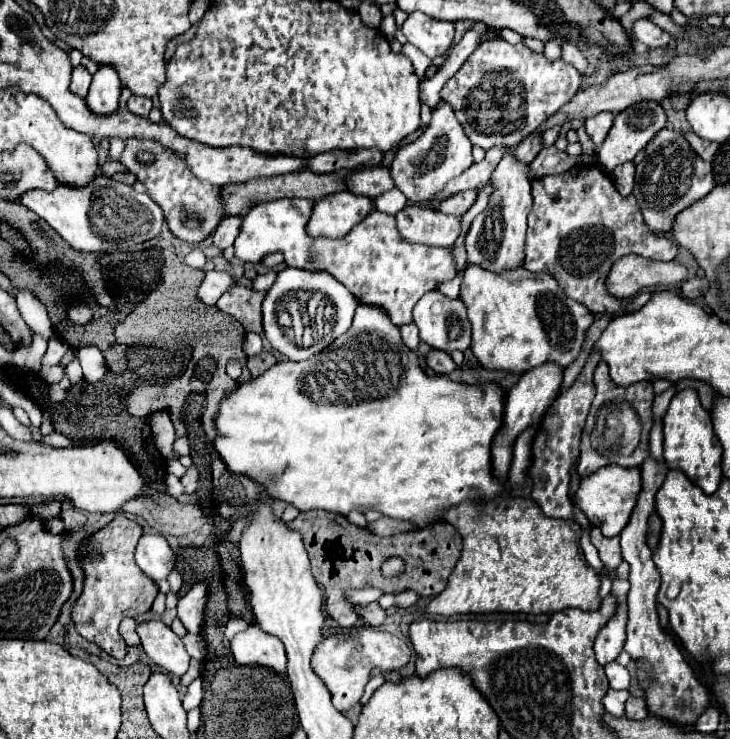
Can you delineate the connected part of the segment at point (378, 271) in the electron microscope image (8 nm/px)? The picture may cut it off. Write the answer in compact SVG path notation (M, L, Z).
M270 201L254 205L242 215L242 227L234 241L234 255L244 263L260 263L268 253L282 251L290 267L318 271L324 269L344 283L362 303L386 309L390 319L402 327L412 323L412 309L420 297L436 289L438 281L456 277L448 247L428 247L406 243L394 229L394 217L373 211L342 239L312 239L304 227L310 217L312 201Z

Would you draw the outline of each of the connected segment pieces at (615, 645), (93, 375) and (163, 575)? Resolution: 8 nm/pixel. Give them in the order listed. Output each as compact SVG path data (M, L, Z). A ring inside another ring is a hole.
M622 579L612 581L612 593L616 597L616 611L612 619L600 629L596 641L594 641L594 653L600 665L606 665L618 657L618 653L624 647L626 641L626 621L628 621L628 589L630 583Z
M84 347L78 351L80 365L84 369L84 379L90 383L100 383L108 375L108 365L96 347Z
M142 535L136 547L138 567L154 581L168 579L176 567L176 553L164 535Z

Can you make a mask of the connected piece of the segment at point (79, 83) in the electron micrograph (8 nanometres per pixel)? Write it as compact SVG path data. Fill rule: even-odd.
M78 65L78 67L74 67L74 71L72 71L70 91L76 93L76 95L80 95L80 97L86 97L88 87L90 87L90 81L92 81L92 75L90 75L82 65Z

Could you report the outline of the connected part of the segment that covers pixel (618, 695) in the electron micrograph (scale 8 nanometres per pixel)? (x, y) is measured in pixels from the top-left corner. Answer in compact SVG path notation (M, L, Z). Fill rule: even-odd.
M608 689L608 695L602 699L606 711L612 715L612 717L624 717L624 703L626 699L630 697L630 693L626 689L622 691L616 691L616 689Z

